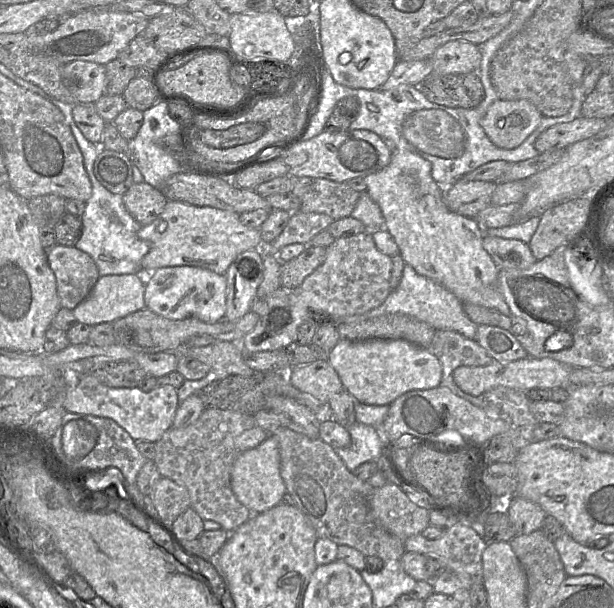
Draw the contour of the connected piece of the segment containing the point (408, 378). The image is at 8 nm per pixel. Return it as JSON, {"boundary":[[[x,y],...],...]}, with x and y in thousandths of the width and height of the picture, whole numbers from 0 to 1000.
{"boundary":[[[655,558],[554,559],[536,579],[533,592],[549,612],[560,640],[578,658],[601,666],[634,668],[664,643],[710,638],[720,628],[720,600],[713,589],[699,574]]]}

